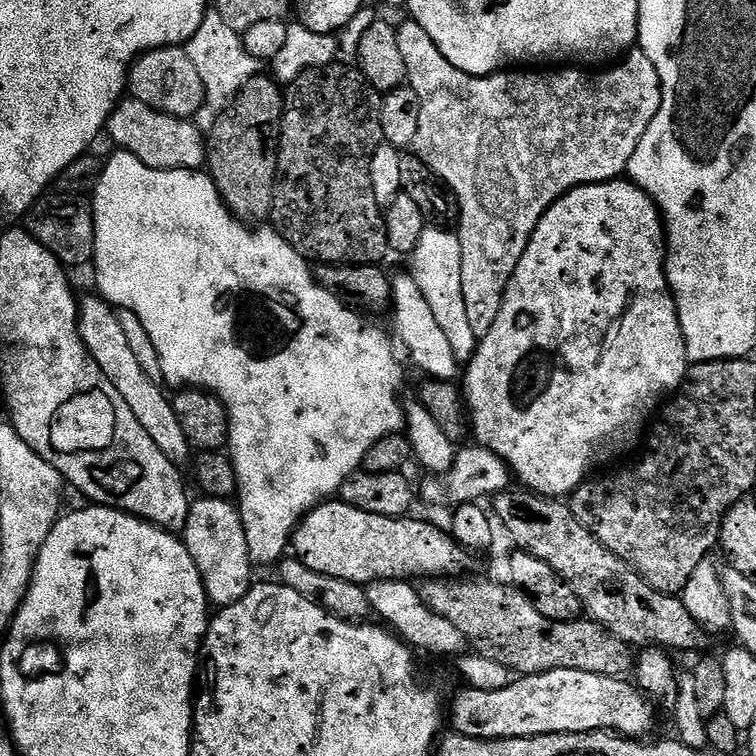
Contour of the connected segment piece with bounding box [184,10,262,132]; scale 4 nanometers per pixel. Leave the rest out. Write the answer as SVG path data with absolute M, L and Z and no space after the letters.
M210 10L207 15L204 16L202 26L198 28L194 37L188 40L188 43L184 46L187 56L193 62L195 68L198 70L198 75L202 78L204 86L204 104L196 112L194 122L202 132L209 132L214 126L214 122L220 116L222 109L226 107L232 101L233 97L240 92L242 86L246 82L250 82L261 71L261 61L255 60L244 48L243 37L236 32L232 27L228 26L225 19L215 10Z

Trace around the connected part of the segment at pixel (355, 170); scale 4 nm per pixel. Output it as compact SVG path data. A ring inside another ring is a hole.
M340 63L325 64L323 68L308 68L304 72L300 72L292 84L287 85L284 92L284 117L280 123L280 153L278 154L278 170L276 171L270 224L277 234L286 238L286 242L290 242L290 246L294 246L294 250L300 252L301 256L305 258L317 256L317 261L321 265L331 265L333 262L337 265L347 265L349 262L355 262L357 265L375 265L382 261L380 259L383 258L384 252L389 251L386 230L384 229L384 212L380 203L374 198L374 186L370 182L372 155L374 150L378 150L378 146L384 143L382 122L380 121L382 96L374 86L370 86L370 82L360 73L359 67L353 66L351 63L349 63L350 65ZM332 224L336 224L336 232L340 235L336 240L340 249L332 248Z

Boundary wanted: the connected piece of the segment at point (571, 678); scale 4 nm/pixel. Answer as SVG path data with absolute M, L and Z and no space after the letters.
M550 670L533 676L520 676L502 690L487 692L460 686L446 712L450 724L452 720L451 731L479 740L605 730L629 738L647 737L644 735L656 724L657 709L635 683L628 681L627 684L626 681L615 676L586 674L586 670Z

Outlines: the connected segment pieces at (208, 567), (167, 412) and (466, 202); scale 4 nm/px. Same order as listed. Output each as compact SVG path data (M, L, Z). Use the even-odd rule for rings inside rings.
M199 499L191 501L182 539L190 550L190 558L194 558L194 566L198 566L198 574L202 574L209 601L217 609L221 609L238 602L238 598L242 598L251 590L254 583L254 565L237 505L232 505L231 499Z
M96 294L86 297L85 300L83 297L79 305L80 336L88 347L88 352L94 358L94 362L98 362L102 374L110 378L114 390L122 394L122 399L126 402L126 406L130 406L134 418L142 422L142 430L150 434L154 446L158 446L158 450L162 450L162 454L166 454L170 462L174 462L177 466L184 466L188 460L190 445L181 424L178 423L178 414L174 414L169 393L164 393L165 389L144 373L137 356L132 353L126 334L122 331L122 324L116 317L117 309Z
M408 18L397 27L398 50L402 50L402 58L406 61L408 71L407 83L418 94L422 102L422 118L418 122L418 138L414 145L415 155L419 156L438 178L446 182L448 189L456 196L458 205L458 235L462 250L462 298L466 298L466 315L470 327L477 338L485 336L494 326L494 318L498 318L498 310L502 310L502 298L506 294L506 286L548 207L556 200L563 198L567 192L580 188L584 184L605 184L608 180L623 177L628 171L630 158L634 158L634 150L638 150L638 142L642 142L642 134L650 130L650 122L654 122L654 114L662 106L662 86L658 78L658 70L654 70L654 62L646 58L646 54L639 50L627 53L615 66L607 70L581 70L576 66L568 66L565 72L532 72L536 70L501 70L491 76L471 76L458 66L454 66L444 57L442 50L434 46L434 38L422 30L416 21Z

